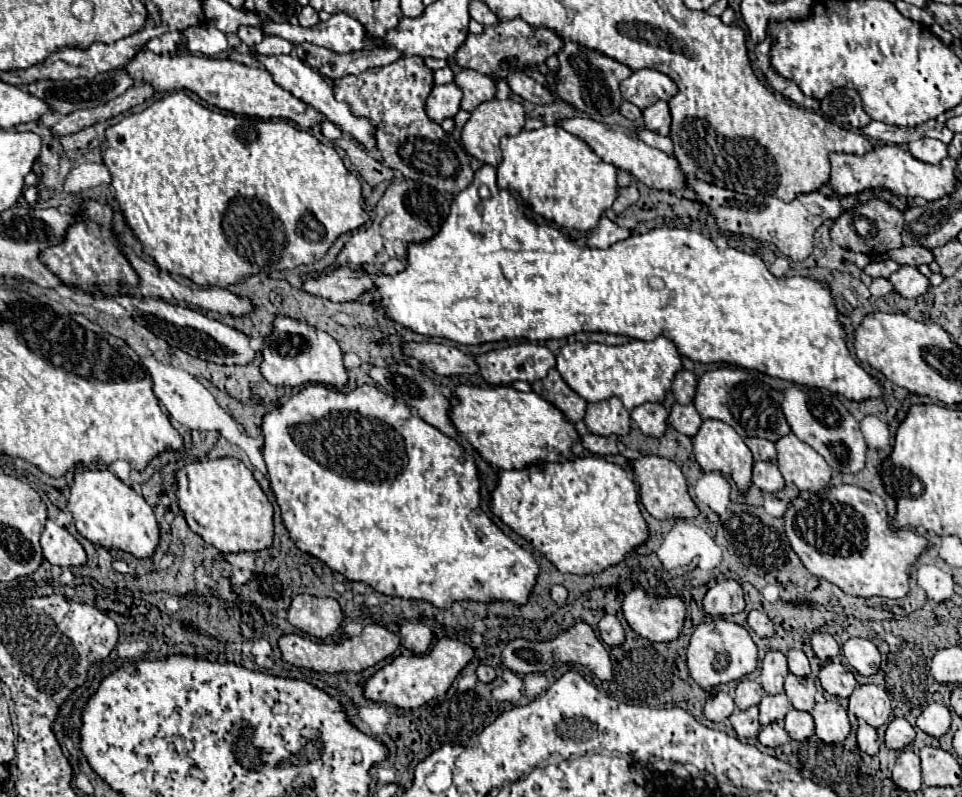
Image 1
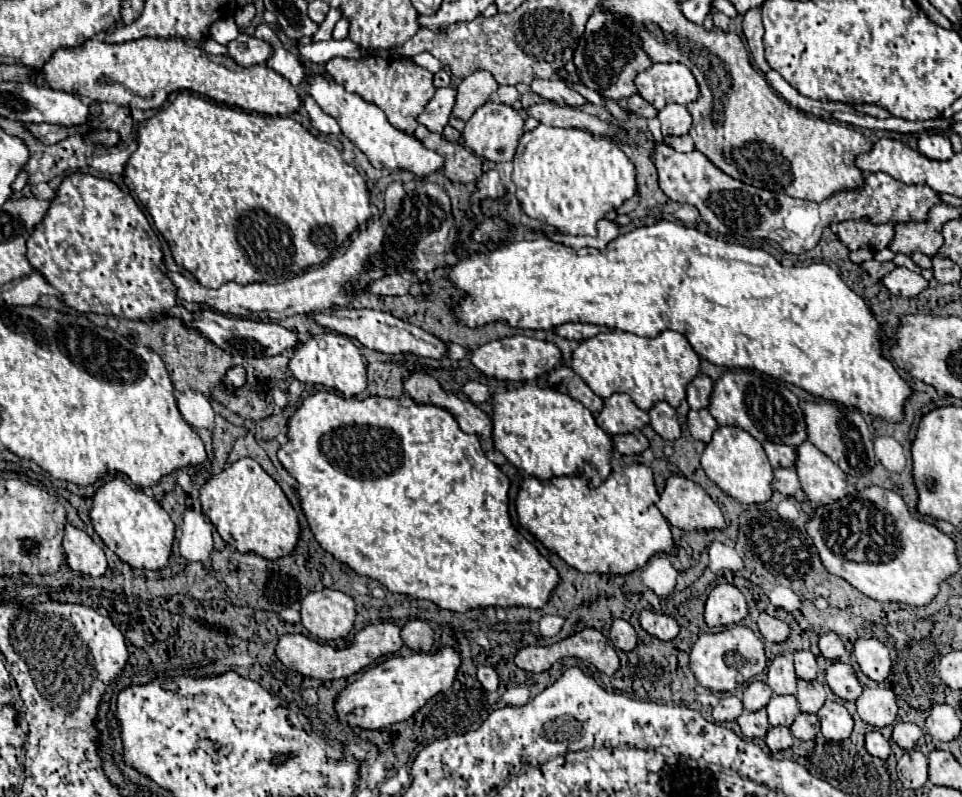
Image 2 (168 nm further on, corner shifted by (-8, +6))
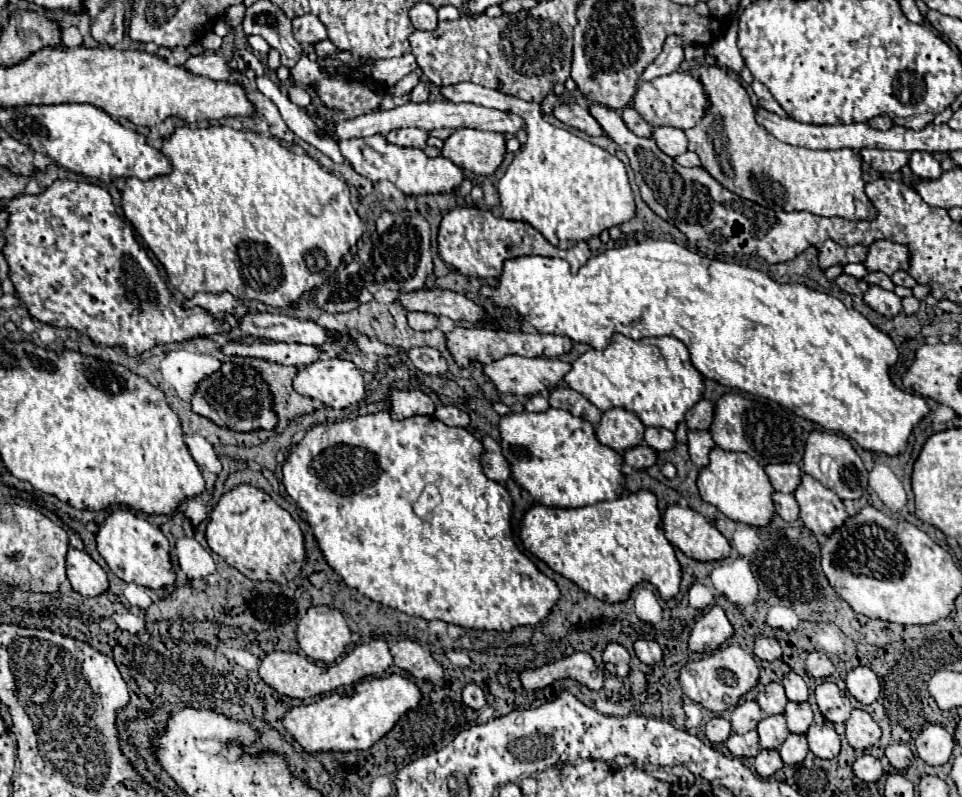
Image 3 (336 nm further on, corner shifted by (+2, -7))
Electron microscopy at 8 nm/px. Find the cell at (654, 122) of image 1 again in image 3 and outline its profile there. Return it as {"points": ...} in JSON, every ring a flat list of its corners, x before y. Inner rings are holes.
{"points":[[664,126,664,128,654,128,652,132,652,138,654,142,658,144,658,148,668,154,668,156,678,156,686,150,686,134,680,130,680,128,670,128,670,126]]}

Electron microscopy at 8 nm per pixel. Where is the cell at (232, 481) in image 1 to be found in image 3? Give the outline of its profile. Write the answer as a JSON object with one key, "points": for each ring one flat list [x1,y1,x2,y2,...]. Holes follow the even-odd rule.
{"points":[[240,484,222,494,222,498,212,508,206,526,206,540,220,558,224,558,250,580,270,580,284,584,300,572,306,560,304,538,296,520,266,492,250,484]]}

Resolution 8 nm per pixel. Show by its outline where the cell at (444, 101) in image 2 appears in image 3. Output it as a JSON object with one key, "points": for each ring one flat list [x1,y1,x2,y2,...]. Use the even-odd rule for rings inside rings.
{"points":[[398,128,398,130,392,130,386,138,388,138,388,142,398,144,398,146,424,150,426,140,428,140,428,132,424,132,422,128]]}

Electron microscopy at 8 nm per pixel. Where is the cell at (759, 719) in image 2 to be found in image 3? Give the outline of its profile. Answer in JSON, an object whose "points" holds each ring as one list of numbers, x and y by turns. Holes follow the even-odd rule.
{"points":[[750,730,746,734,730,734,730,738,726,740,728,750,738,756,738,758,748,758,748,756,756,756,760,750,760,742,758,742,758,732]]}

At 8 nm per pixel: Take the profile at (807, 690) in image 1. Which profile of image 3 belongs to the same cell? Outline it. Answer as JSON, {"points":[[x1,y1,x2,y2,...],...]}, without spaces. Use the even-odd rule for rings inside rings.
{"points":[[788,702,784,716,788,718,788,730,794,734,804,734,812,724,812,708,808,702,804,704]]}

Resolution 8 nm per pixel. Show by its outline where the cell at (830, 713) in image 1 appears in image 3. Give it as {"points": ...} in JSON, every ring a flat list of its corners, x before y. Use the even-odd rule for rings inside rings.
{"points":[[822,722,822,724,812,724,806,732,810,750,818,756,818,758,826,758,832,760,834,756,838,756,840,752,840,738,834,730,832,724]]}

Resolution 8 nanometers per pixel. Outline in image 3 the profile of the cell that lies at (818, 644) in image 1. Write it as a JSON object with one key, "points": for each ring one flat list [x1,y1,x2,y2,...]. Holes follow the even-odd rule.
{"points":[[810,652,806,664,808,664,808,670,814,678,828,678,836,672,834,664,830,662,830,658,824,652]]}

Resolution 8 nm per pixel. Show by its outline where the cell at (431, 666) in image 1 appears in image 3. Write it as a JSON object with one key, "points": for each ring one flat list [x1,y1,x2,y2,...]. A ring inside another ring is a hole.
{"points":[[406,676,366,678,358,682,350,694,334,692,308,706,292,708,284,718,284,726,306,752,368,750,386,736,408,710,416,708,420,700,422,690]]}

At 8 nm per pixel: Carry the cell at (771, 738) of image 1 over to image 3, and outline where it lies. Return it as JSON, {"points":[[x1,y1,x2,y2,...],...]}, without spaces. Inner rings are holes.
{"points":[[762,748,762,750,758,752,756,760,754,760,754,768,756,768,756,772,758,772,762,778,772,776,772,774,778,772,782,766,784,766,784,762,780,760,778,750,764,750,764,748]]}

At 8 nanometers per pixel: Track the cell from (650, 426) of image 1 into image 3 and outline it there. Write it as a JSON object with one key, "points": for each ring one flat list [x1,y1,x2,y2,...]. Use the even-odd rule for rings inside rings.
{"points":[[646,428,644,432,644,440,648,442,650,448,662,452,662,450,672,450,674,446,674,434,666,428]]}

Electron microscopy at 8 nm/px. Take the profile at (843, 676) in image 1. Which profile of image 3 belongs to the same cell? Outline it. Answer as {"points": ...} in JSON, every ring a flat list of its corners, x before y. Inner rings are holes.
{"points":[[824,680,822,684,818,684,814,694,816,694,818,708,826,720,830,720,834,724,848,720,848,716,852,712,850,700,848,700,846,692,842,692,832,680]]}

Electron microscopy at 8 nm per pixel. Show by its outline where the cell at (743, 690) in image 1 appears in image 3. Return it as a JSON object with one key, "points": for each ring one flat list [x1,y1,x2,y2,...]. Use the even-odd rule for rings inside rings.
{"points":[[750,700,750,702,742,702,732,710,730,722,732,722,732,730,736,734,744,734,748,730,754,730,756,724,764,718,764,712,760,710,758,702]]}

